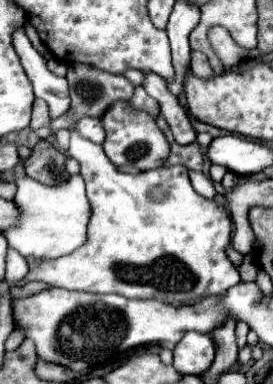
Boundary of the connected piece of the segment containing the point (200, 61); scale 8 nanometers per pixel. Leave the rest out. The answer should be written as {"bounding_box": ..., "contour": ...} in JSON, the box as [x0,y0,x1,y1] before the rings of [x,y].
{"bounding_box":[192,52,214,78],"contour":[[[192,52],[192,74],[198,78],[212,78],[214,72],[208,64],[208,58],[202,52]]]}

